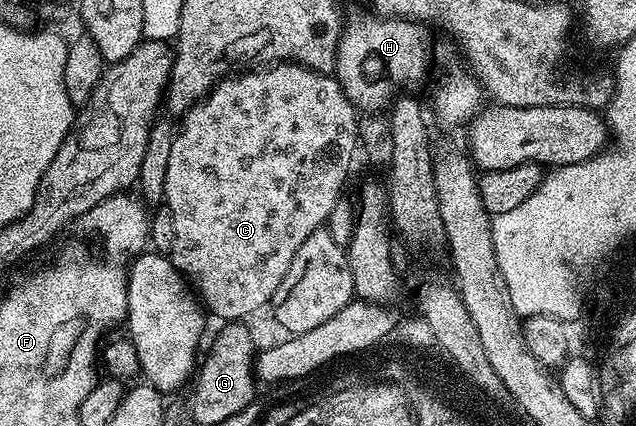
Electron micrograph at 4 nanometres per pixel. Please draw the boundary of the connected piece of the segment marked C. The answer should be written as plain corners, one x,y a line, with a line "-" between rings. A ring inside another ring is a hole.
277,62
222,77
199,102
182,115
180,122
183,123
174,131
175,139
169,152
169,169
165,172
163,189
165,209
173,216
173,244
169,257
208,311
211,309
217,317
227,318
223,320
246,320
277,292
281,280
285,280
285,272
289,272
289,264
293,264
293,256
297,256
297,248
301,248
301,244
309,240
314,230
326,223
333,208
341,201
342,194
339,193
347,182
351,157
355,152
357,154
357,111
345,96
339,79
330,73
321,74
307,66
300,66
298,62

